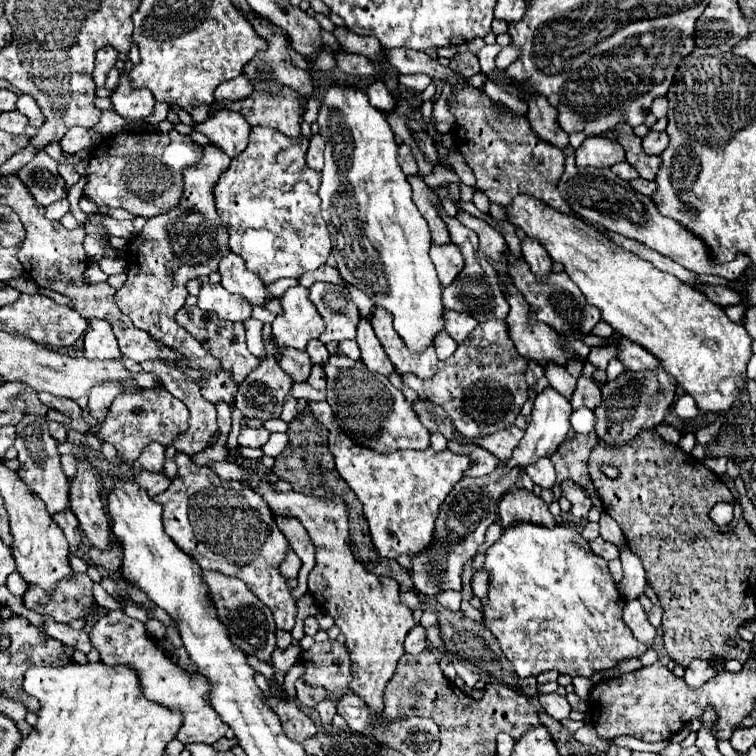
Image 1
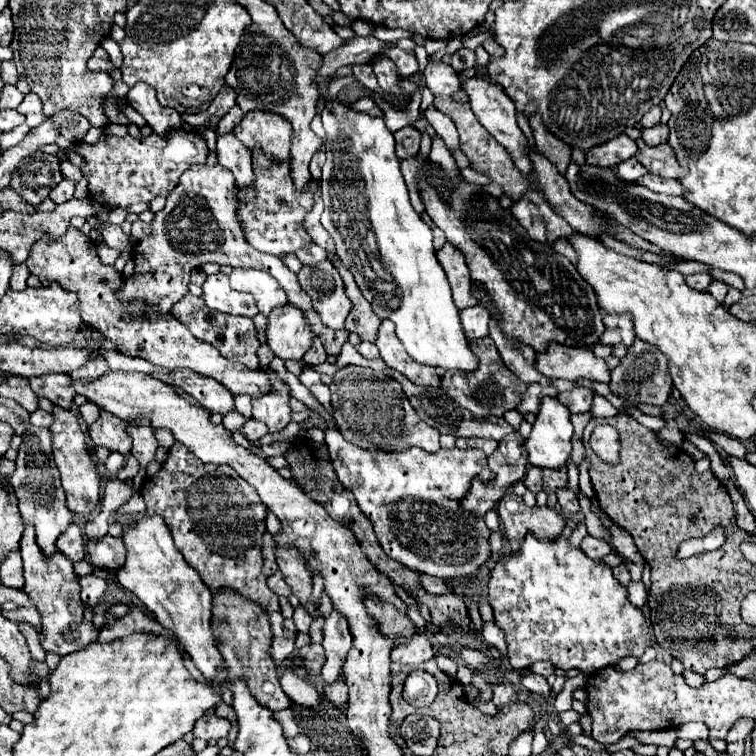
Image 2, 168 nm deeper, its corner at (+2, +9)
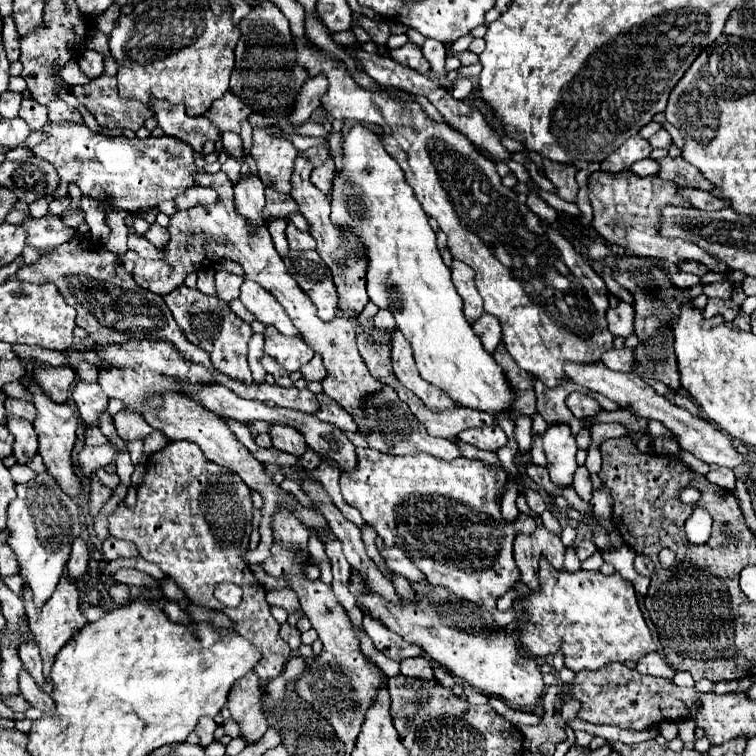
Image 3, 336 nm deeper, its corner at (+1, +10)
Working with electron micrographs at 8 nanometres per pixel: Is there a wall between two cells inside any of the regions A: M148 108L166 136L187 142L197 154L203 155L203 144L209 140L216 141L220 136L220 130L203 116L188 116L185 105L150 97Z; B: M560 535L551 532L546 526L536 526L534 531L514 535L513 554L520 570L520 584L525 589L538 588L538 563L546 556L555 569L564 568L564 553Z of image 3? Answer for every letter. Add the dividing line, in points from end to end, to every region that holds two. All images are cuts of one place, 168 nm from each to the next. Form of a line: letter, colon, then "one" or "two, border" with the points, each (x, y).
A: one
B: one

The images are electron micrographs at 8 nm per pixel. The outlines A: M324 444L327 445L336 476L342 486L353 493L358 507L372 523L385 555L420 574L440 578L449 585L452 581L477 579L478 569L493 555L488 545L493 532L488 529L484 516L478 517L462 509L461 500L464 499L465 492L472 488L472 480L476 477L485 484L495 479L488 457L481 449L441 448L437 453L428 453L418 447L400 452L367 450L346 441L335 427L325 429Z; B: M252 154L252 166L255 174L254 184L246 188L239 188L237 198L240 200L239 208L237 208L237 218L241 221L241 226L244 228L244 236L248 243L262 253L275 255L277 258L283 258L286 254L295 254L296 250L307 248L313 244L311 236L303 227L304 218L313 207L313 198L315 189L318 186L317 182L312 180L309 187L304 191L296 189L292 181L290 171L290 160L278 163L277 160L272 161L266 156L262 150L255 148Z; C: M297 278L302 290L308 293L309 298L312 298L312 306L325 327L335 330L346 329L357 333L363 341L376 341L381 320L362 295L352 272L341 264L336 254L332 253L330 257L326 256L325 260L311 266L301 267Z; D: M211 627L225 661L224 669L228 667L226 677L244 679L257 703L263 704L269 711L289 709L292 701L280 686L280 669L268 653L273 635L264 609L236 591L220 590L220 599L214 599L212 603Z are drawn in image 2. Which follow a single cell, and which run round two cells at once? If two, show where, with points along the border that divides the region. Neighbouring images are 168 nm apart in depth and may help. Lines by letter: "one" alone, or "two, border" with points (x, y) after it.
A: one
B: one
C: two, border (330, 257), (331, 264), (341, 276), (344, 292), (351, 305), (345, 318), (345, 328)
D: one

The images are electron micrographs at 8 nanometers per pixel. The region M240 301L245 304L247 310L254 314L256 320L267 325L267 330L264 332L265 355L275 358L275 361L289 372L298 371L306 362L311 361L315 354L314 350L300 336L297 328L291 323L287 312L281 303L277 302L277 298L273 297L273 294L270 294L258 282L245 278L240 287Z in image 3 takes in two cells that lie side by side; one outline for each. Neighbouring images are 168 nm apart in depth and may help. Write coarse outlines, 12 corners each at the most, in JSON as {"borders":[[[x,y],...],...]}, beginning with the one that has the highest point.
{"borders":[[[244,279],[240,301],[262,324],[300,335],[281,303]],[[267,325],[265,355],[289,372],[315,352],[300,335]]]}

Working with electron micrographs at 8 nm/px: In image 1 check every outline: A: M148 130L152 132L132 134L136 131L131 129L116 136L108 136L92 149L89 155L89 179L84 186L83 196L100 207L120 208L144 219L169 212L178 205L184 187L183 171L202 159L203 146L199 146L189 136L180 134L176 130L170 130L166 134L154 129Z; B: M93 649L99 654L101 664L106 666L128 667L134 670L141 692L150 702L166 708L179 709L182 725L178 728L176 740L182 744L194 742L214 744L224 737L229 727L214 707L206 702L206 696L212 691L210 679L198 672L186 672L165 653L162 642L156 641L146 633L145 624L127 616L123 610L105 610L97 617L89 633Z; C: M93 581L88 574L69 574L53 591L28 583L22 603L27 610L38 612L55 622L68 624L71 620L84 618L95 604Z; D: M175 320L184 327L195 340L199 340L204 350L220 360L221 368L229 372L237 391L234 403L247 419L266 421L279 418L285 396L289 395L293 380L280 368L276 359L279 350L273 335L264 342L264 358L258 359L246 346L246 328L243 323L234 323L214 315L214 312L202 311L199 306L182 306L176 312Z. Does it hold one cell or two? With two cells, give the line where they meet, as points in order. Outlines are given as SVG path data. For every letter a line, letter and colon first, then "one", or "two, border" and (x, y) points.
A: one
B: one
C: one
D: two, border (259, 360), (257, 365), (237, 385)

